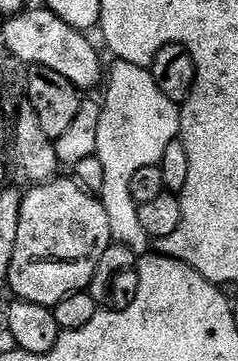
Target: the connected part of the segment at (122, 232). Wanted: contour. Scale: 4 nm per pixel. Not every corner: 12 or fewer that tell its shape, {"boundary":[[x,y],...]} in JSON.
{"boundary":[[111,64],[95,157],[113,241],[149,253],[130,182],[159,165],[177,103],[147,67]]}

